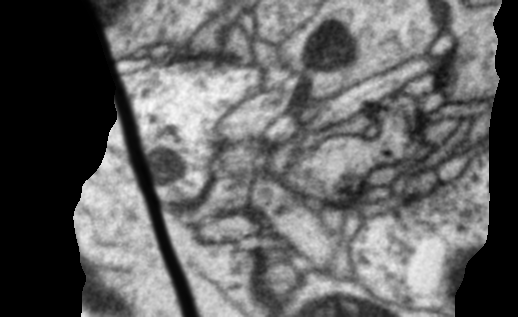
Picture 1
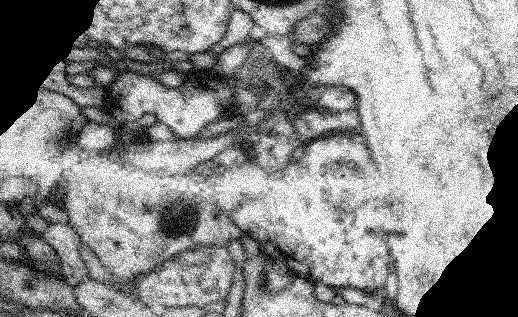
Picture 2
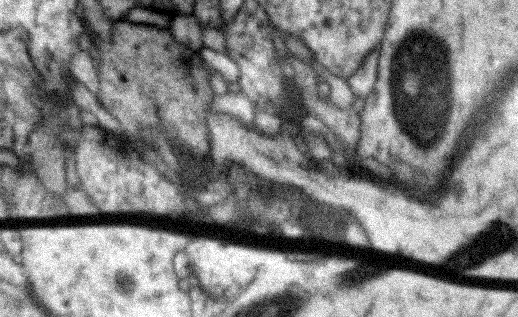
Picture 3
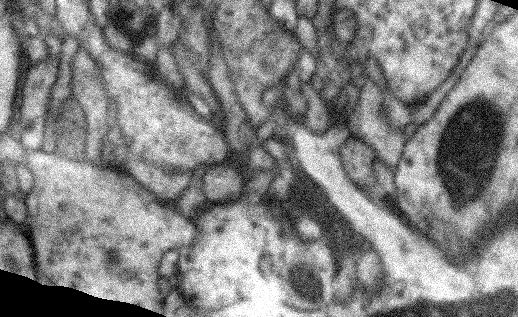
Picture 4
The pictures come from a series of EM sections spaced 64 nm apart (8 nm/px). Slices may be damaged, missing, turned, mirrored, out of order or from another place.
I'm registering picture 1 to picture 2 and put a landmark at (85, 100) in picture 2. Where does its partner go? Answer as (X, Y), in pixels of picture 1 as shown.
(439, 111)

